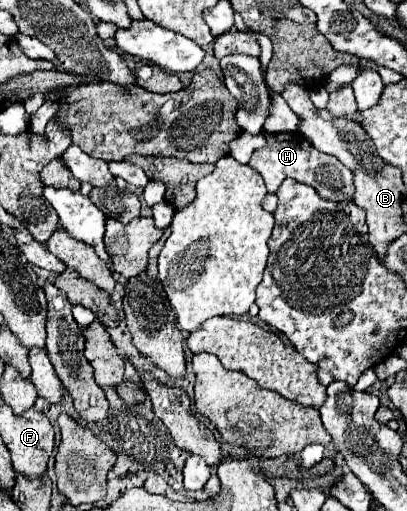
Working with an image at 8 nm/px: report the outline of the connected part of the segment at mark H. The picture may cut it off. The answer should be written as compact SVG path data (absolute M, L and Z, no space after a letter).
M267 133L267 145L257 149L249 161L253 169L257 169L267 185L269 193L279 189L285 177L311 185L323 199L353 203L353 173L333 155L325 155L317 151L301 133Z

